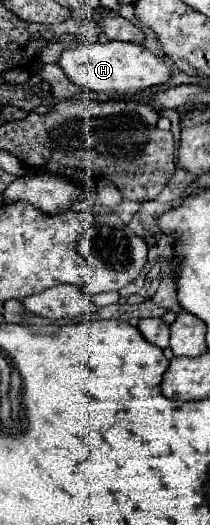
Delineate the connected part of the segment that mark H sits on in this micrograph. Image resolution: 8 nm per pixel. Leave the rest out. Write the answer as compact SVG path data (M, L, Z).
M95 42L95 44L83 44L71 50L65 50L61 54L59 66L63 68L65 76L99 94L121 94L121 96L131 96L131 94L141 94L145 90L151 90L155 86L161 86L169 80L173 68L157 54L149 52L141 44L131 44L131 42Z

